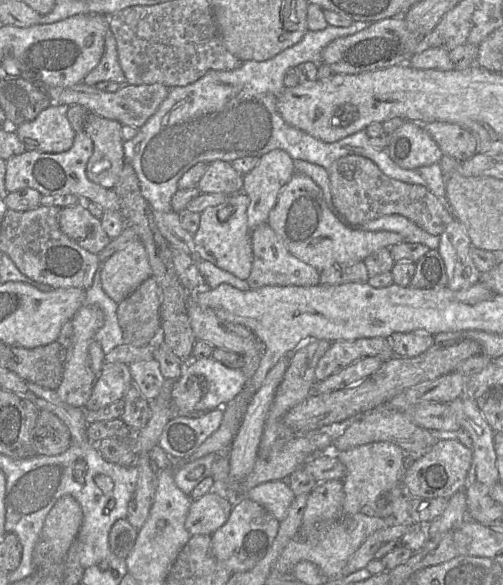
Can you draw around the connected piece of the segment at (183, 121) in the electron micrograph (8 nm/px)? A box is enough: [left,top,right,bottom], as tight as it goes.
[123,21,411,212]

